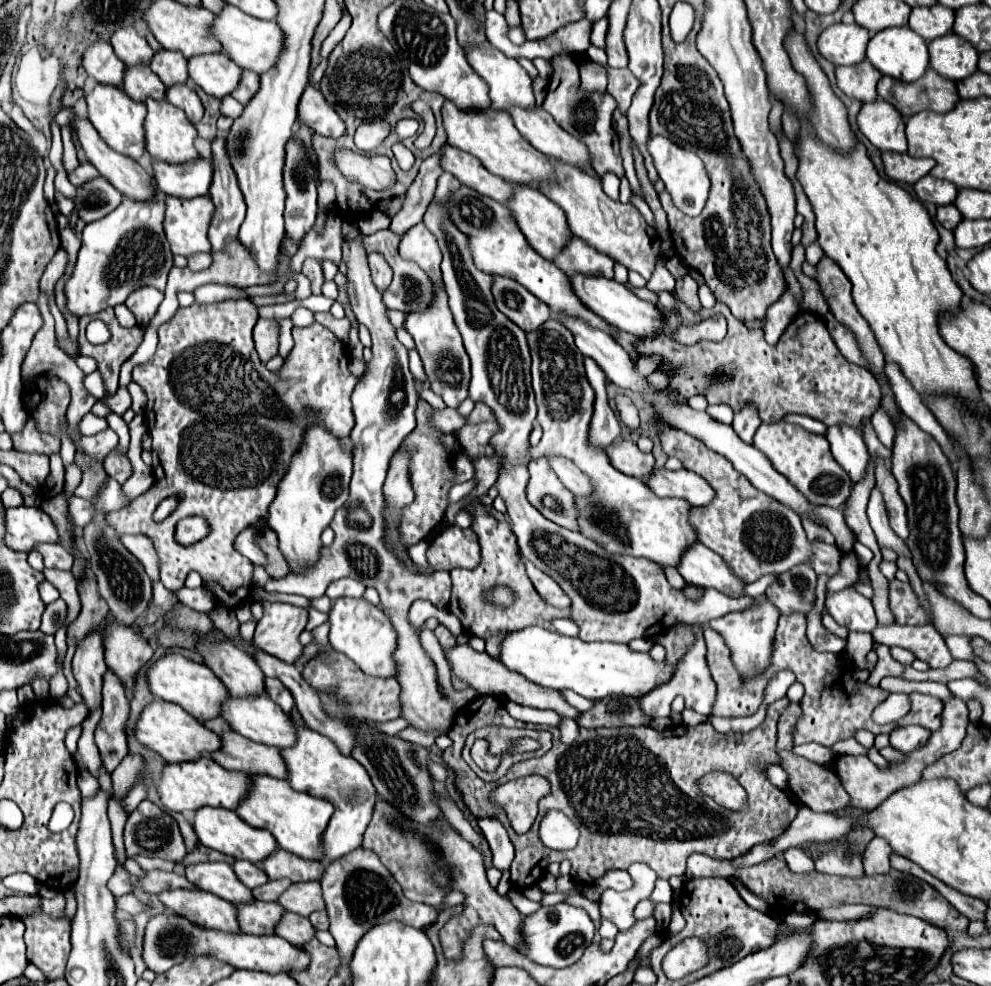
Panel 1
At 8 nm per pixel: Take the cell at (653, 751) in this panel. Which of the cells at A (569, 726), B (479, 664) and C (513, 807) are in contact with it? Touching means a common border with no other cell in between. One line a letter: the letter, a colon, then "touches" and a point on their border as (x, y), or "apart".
A: touches (565, 743)
B: touches (489, 694)
C: touches (537, 803)

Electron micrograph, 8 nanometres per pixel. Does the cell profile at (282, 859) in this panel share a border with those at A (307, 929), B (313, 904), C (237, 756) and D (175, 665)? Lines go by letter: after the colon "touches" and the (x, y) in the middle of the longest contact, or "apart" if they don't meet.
A: apart
B: touches (305, 881)
C: apart
D: apart

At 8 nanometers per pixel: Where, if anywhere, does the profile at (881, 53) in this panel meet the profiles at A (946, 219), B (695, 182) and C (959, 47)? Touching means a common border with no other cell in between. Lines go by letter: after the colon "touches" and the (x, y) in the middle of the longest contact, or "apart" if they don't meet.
A: apart
B: apart
C: touches (928, 54)

